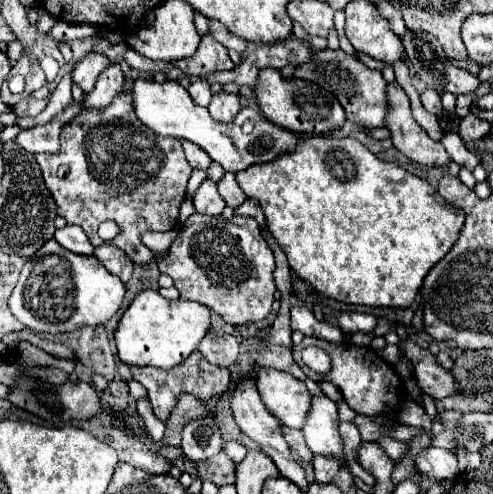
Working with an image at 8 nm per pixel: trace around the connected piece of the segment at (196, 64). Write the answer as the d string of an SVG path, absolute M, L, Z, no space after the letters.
M204 35L198 51L190 59L174 61L178 69L182 69L188 77L200 77L214 71L230 71L234 69L232 59L228 57L228 49L220 45L212 35Z

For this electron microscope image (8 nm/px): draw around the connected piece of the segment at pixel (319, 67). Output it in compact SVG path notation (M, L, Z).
M342 49L316 51L310 63L298 65L298 69L294 71L294 77L310 79L310 81L318 83L320 87L324 87L328 93L332 93L344 107L346 119L352 121L354 125L384 127L384 119L386 119L386 111L388 111L388 99L386 99L388 83L384 81L380 71L368 69L362 61L344 53Z

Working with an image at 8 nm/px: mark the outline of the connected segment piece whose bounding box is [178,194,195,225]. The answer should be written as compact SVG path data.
M187 194L180 206L178 221L182 225L186 222L186 219L195 212L194 206L192 205L192 196Z

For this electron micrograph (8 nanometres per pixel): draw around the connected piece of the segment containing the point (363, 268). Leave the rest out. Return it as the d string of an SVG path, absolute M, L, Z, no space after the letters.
M304 137L294 153L282 155L276 161L270 163L262 163L262 165L252 165L246 171L236 173L238 185L242 187L242 191L248 197L254 197L260 201L262 211L266 215L266 223L268 229L272 231L272 235L276 237L278 245L284 249L286 257L288 257L288 265L290 269L304 281L308 281L322 297L330 297L342 303L354 303L354 305L370 305L370 307L410 307L416 293L422 287L422 281L426 277L426 273L452 249L452 245L456 243L460 229L464 225L464 211L444 199L440 199L440 193L436 193L428 181L404 171L402 167L396 167L394 163L386 163L382 159L378 159L374 153L370 153L360 141L356 139L336 139L336 137Z

